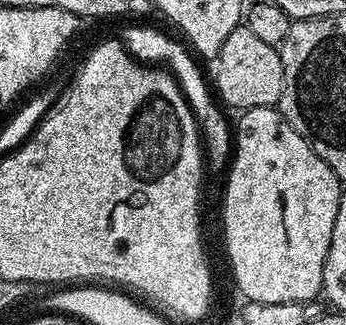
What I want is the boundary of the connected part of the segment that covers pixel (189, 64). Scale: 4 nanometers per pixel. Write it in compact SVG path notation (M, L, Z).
M130 26L126 30L126 38L124 37L124 45L132 58L147 64L161 64L173 74L198 122L199 133L203 138L204 154L209 167L211 164L214 168L225 169L232 154L231 123L230 126L226 123L223 112L218 108L219 103L215 100L207 77L205 80L198 71L198 66L194 63L195 55L181 41L179 42L174 38L169 38L164 31L153 30L150 26Z

